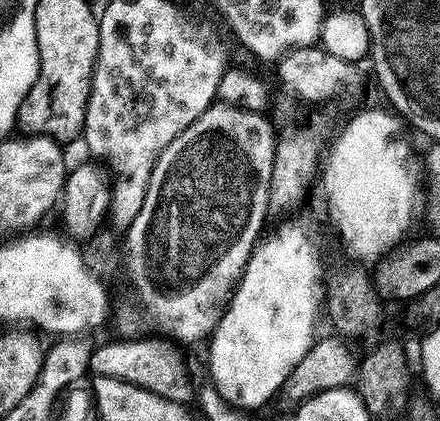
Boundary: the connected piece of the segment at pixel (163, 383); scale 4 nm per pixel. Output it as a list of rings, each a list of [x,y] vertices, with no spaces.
[[[133,340],[131,342],[105,341],[102,347],[94,346],[89,356],[89,371],[97,377],[111,377],[119,381],[134,383],[164,399],[176,400],[185,391],[185,359],[176,351],[172,342],[163,340]]]

